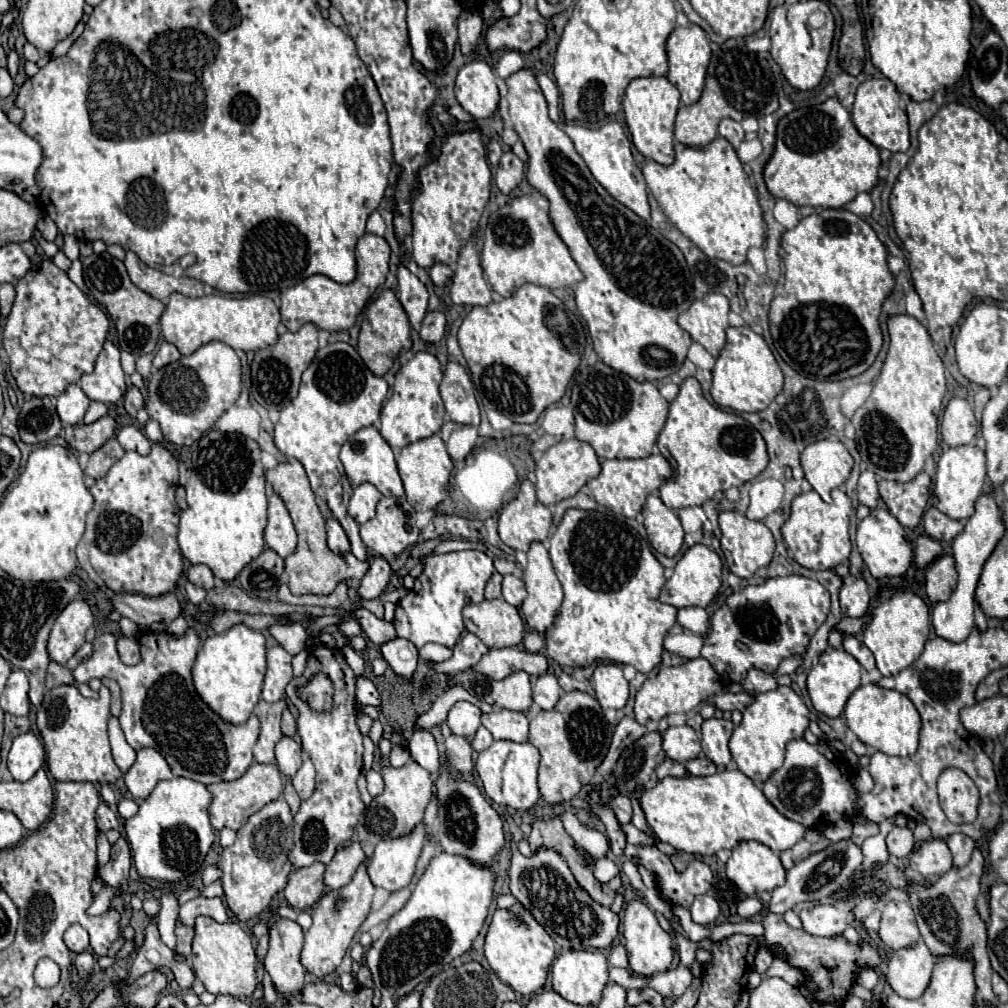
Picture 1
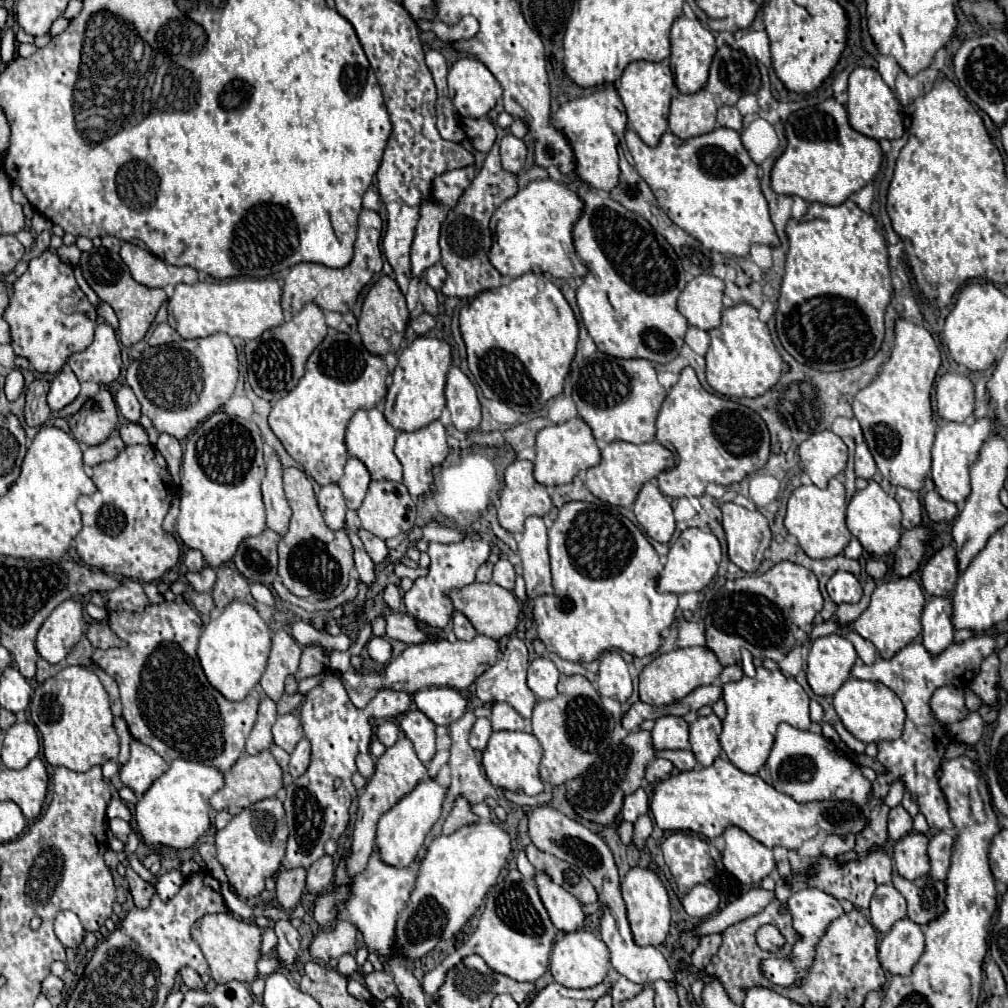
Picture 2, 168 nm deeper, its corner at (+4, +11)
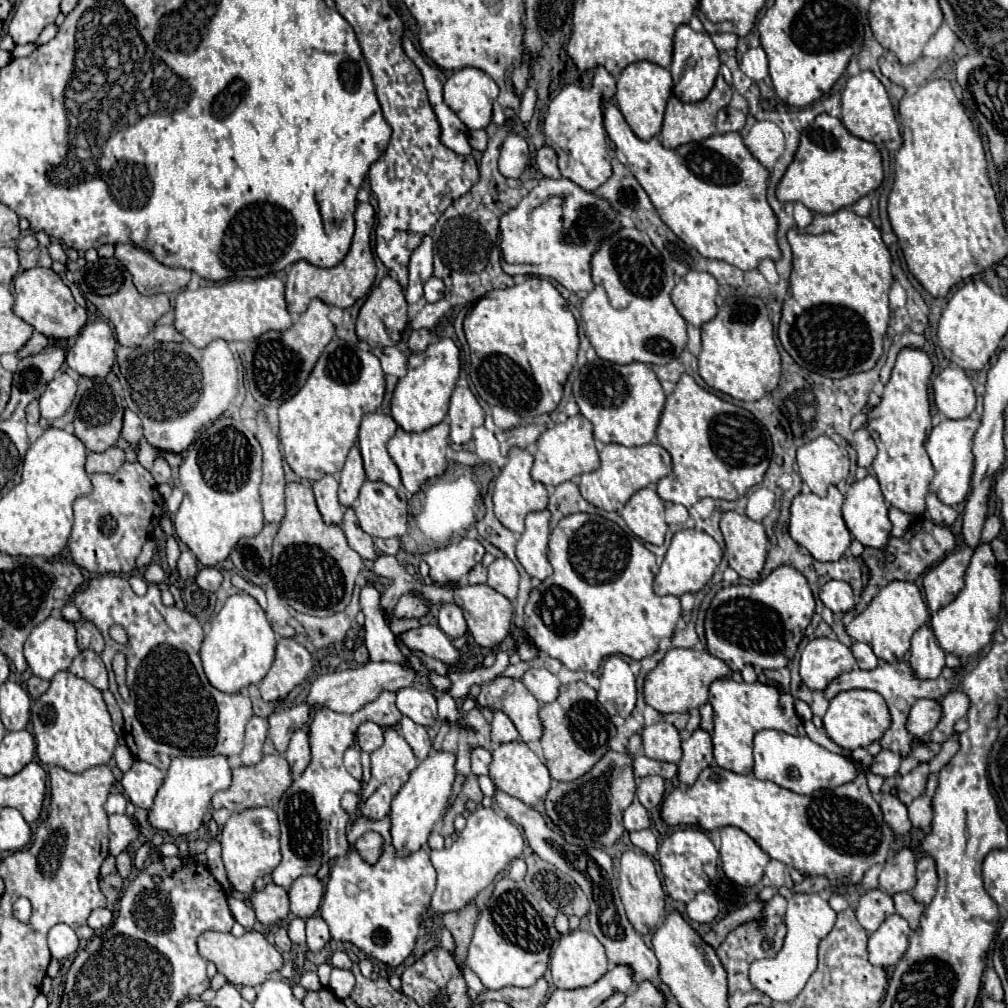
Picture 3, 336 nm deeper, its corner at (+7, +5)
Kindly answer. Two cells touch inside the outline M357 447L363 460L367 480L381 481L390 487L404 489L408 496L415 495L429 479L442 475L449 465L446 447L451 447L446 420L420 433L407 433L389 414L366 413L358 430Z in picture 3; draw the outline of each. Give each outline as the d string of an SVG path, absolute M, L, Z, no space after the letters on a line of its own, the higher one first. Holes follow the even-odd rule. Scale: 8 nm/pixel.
M366 413L358 430L357 447L363 460L367 480L381 481L402 489L400 470L388 454L387 446L398 425L389 414Z
M446 420L420 433L407 433L402 428L397 429L396 434L388 442L387 450L400 470L401 486L408 496L415 495L429 479L445 472L449 465L449 461L446 462L446 447L448 445L451 447L449 426Z

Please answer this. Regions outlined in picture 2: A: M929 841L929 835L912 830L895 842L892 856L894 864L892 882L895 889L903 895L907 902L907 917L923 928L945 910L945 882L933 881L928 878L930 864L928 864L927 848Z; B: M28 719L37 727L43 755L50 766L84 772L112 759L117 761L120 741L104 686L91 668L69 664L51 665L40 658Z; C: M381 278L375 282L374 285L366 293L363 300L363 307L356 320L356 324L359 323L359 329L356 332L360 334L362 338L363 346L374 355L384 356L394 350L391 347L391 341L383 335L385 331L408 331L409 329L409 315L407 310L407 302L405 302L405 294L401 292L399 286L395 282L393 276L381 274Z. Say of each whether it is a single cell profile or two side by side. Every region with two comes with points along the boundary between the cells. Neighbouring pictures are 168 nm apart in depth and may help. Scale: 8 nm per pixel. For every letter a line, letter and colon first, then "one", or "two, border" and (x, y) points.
A: two, border (893, 870), (907, 879), (927, 876)
B: two, border (63, 664), (54, 674), (35, 685)
C: one

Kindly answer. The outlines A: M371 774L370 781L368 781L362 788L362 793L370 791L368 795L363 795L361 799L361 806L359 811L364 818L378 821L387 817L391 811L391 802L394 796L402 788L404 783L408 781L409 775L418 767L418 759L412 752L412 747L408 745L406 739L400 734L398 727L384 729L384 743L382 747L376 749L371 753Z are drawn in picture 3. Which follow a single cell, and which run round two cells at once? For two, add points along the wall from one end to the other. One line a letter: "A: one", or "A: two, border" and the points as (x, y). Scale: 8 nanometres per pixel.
A: one

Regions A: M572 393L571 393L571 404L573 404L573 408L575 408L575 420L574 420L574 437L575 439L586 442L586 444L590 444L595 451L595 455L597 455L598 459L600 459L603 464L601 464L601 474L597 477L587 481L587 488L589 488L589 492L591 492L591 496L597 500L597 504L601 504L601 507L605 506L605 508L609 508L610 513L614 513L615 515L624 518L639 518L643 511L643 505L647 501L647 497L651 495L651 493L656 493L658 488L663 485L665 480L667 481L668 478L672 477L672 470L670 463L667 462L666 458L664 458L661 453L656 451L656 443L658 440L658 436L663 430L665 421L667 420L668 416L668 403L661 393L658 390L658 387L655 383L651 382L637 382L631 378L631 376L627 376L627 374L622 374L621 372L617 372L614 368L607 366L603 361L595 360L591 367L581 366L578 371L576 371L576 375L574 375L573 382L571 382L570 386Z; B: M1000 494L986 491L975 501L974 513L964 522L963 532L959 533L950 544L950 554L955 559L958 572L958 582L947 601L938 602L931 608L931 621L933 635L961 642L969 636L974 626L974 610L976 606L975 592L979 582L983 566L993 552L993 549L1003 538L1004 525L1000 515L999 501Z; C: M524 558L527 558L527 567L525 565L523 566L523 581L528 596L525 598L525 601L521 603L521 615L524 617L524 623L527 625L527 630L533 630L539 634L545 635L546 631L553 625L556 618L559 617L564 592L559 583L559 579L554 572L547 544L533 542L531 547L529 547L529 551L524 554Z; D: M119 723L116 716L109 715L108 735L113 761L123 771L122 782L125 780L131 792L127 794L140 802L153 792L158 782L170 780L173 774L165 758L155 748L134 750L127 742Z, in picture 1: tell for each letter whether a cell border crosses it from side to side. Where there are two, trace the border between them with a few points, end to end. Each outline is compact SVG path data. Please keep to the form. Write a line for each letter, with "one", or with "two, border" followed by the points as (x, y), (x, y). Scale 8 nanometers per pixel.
A: two, border (656, 451), (645, 457), (604, 458), (601, 460)
B: one
C: one
D: two, border (136, 751), (134, 762), (123, 772)

